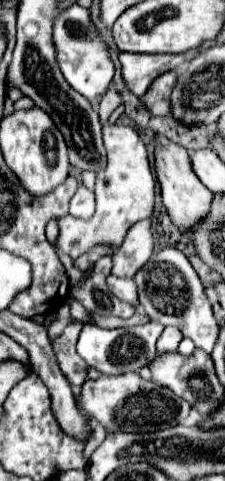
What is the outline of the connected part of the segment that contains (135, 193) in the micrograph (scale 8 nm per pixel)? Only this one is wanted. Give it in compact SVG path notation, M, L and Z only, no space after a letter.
M106 125L104 129L106 145L106 167L96 173L96 215L90 219L78 219L64 215L58 219L58 237L56 247L72 259L88 253L94 245L110 245L118 249L126 237L126 231L140 219L146 219L152 213L154 205L154 175L148 163L148 155L142 139L132 127L124 125Z

